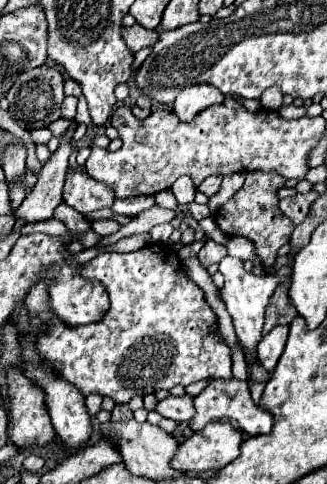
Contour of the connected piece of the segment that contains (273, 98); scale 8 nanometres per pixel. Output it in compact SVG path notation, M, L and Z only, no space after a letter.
M269 87L269 89L263 91L263 95L259 97L259 101L261 101L261 105L263 105L265 109L277 111L277 109L281 107L281 103L283 103L283 93L281 93L279 87Z

